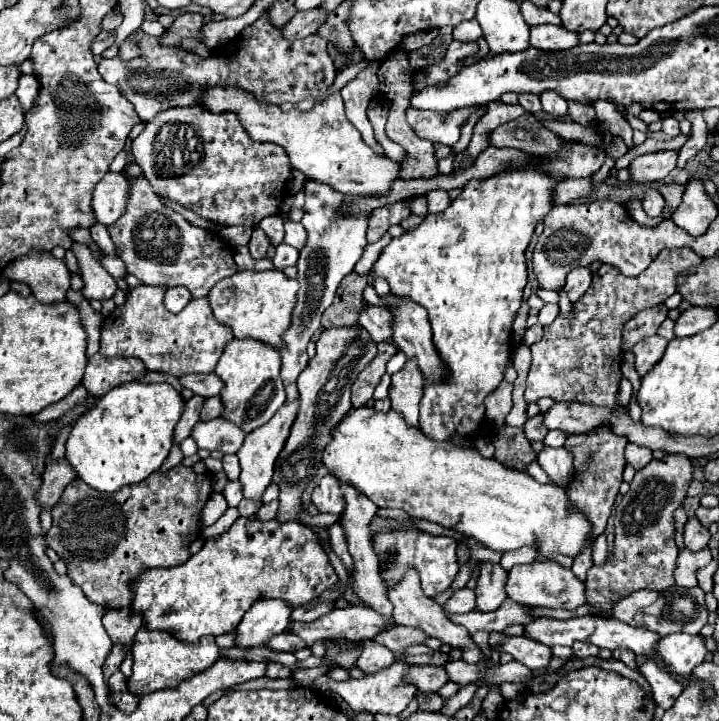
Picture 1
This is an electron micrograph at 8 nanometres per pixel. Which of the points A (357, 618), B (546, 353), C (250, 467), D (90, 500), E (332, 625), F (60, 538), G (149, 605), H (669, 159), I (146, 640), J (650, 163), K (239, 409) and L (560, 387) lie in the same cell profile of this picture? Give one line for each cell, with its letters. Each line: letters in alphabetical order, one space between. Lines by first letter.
A E
B L
C
D F
G
H J
I
K

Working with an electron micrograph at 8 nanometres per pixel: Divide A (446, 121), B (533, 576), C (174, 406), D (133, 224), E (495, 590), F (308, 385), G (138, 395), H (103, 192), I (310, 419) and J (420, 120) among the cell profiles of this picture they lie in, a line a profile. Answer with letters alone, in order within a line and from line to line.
A J
B
C G
D
E
F I
H

